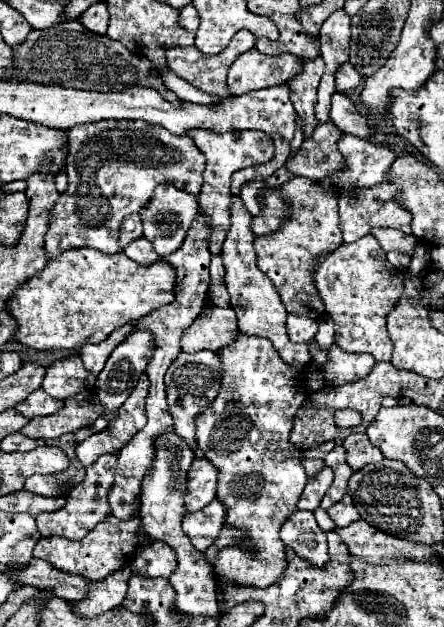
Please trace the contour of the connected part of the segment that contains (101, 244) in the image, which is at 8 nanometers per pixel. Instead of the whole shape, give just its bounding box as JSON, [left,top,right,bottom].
[44,120,204,260]

